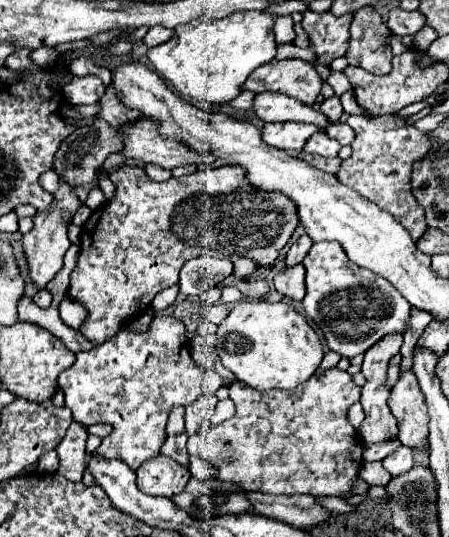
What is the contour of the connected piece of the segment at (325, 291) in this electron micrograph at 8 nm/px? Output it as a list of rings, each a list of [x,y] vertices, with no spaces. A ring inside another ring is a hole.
[[[317,242],[303,260],[307,270],[307,294],[303,308],[307,316],[323,330],[333,352],[353,358],[371,348],[389,332],[405,332],[411,304],[385,278],[353,264],[341,244]]]

